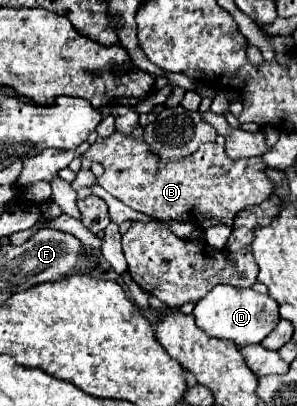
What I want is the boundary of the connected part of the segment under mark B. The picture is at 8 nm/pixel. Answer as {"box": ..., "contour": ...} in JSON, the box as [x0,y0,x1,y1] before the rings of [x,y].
{"box":[81,126,273,228],"contour":[[[139,126],[133,136],[125,136],[121,132],[107,138],[99,136],[81,156],[81,159],[103,164],[105,172],[97,182],[133,210],[165,222],[173,218],[189,222],[191,216],[191,220],[201,228],[209,228],[213,224],[233,226],[233,218],[239,210],[261,204],[261,200],[265,200],[273,190],[273,182],[265,176],[265,162],[259,156],[231,160],[225,156],[223,146],[211,142],[199,146],[195,154],[183,160],[161,162],[147,150],[141,132],[143,126]]]}

